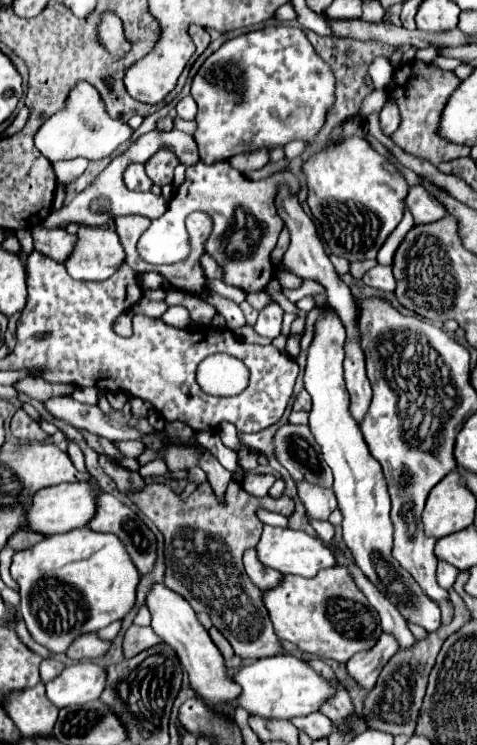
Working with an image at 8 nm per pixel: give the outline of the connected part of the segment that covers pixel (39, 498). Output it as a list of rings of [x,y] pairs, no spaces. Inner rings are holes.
[[[56,484],[44,490],[38,490],[32,498],[30,508],[26,510],[26,526],[38,534],[50,536],[58,532],[70,532],[74,528],[82,528],[90,522],[96,510],[96,492],[86,484]]]

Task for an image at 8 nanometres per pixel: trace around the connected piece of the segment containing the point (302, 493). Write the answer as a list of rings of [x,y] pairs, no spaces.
[[[300,482],[298,496],[304,502],[310,518],[316,518],[316,520],[328,520],[328,516],[338,508],[332,488],[322,488],[322,486],[312,486],[308,482]]]

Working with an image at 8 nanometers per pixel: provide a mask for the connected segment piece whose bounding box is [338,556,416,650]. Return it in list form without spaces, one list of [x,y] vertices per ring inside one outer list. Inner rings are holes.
[[[338,558],[340,564],[348,566],[348,570],[352,570],[352,574],[356,574],[356,584],[360,584],[360,590],[364,590],[368,602],[378,610],[380,614],[380,620],[382,620],[382,630],[386,634],[392,634],[400,646],[400,650],[408,650],[416,644],[416,638],[412,636],[410,628],[408,628],[408,622],[404,622],[404,618],[400,616],[400,612],[396,610],[396,606],[392,606],[388,602],[388,598],[384,598],[374,586],[372,582],[368,582],[368,578],[356,568],[354,562],[348,562],[346,558]]]

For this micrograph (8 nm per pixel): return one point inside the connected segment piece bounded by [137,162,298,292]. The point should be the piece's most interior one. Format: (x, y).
(246, 225)

